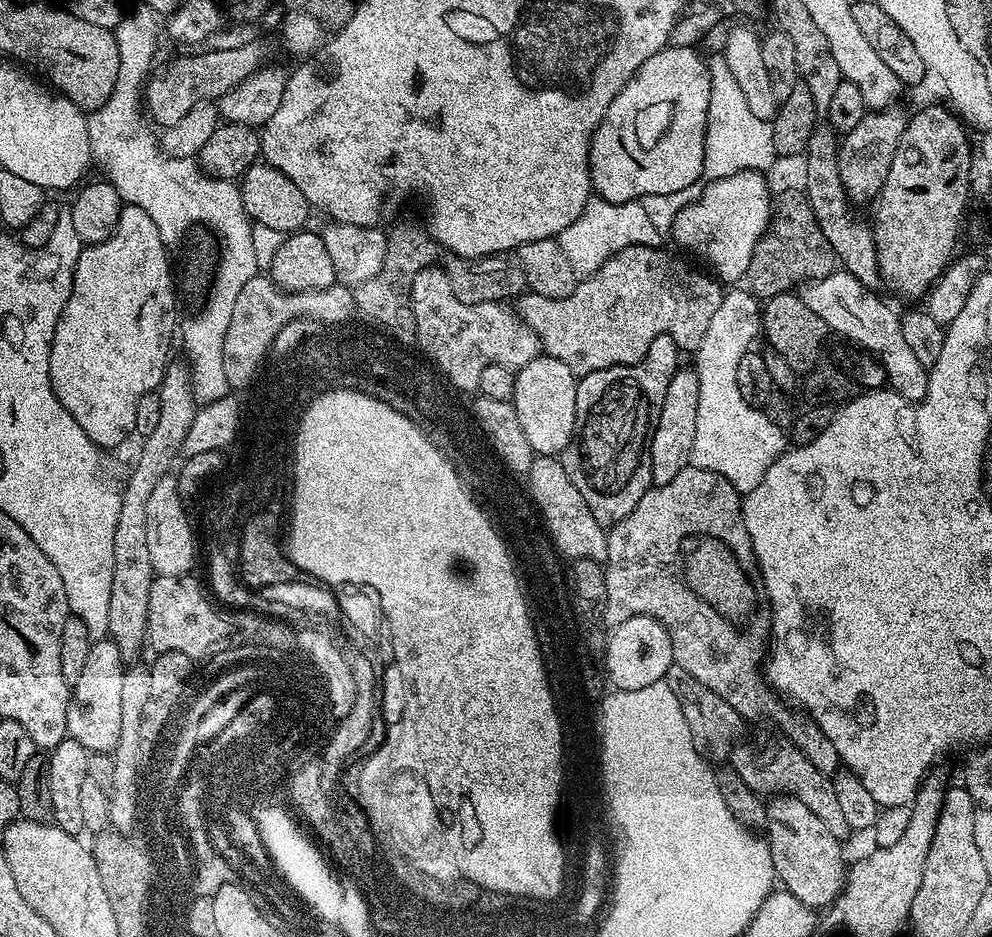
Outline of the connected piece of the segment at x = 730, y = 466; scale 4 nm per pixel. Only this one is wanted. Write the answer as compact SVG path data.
M747 290L725 291L720 297L718 311L706 330L699 348L694 353L694 367L698 374L698 430L694 430L694 450L691 467L705 468L722 474L736 487L737 492L747 494L762 482L766 470L786 450L785 429L774 426L770 418L757 405L748 404L738 390L738 362L753 347L752 339L762 332L762 308L755 296Z

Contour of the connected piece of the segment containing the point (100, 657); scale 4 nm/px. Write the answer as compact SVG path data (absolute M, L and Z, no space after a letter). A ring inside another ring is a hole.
M112 638L97 640L93 643L89 657L86 658L82 674L73 683L67 708L68 736L80 743L92 754L111 753L120 738L122 715L122 686L126 669L122 664L124 655Z

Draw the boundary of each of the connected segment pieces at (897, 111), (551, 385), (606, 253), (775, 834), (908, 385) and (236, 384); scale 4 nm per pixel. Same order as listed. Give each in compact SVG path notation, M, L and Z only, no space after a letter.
M889 106L869 111L854 126L854 130L843 133L838 144L836 163L840 166L840 177L844 192L853 205L861 206L867 200L875 201L880 195L880 188L886 182L886 174L890 174L890 162L894 162L894 150L898 150L898 142L902 138L909 117L904 116L899 106Z
M547 354L537 356L516 372L516 385L511 401L516 407L518 422L522 422L526 442L530 442L536 456L559 457L568 449L568 443L576 433L577 383L577 377L572 375L570 366Z
M590 198L582 214L578 214L578 218L574 218L574 222L570 222L570 226L560 232L558 239L562 254L566 254L570 266L574 266L577 277L583 278L592 276L610 257L626 246L645 244L651 248L657 247L662 234L654 222L650 222L650 214L646 214L643 203L631 200L625 204L615 204L609 200Z
M787 794L777 795L766 804L766 843L772 859L772 870L777 881L782 883L783 891L788 892L798 902L808 908L824 910L839 898L846 879L846 866L840 862L841 841L832 833L830 826L818 818L796 797Z
M834 270L826 278L814 280L802 288L806 306L822 318L825 329L832 331L833 328L840 335L837 337L855 341L864 351L872 353L884 368L887 387L904 400L919 402L928 389L929 369L922 366L904 341L900 316L892 313L890 305L883 304L870 292L865 284L858 282L858 278L843 270Z
M257 274L242 286L234 305L230 326L226 326L226 342L224 343L224 362L242 368L225 368L226 378L233 389L244 388L261 371L256 360L260 359L261 352L267 348L272 335L280 328L284 321L292 316L320 316L325 320L343 320L348 316L349 295L352 289L345 284L331 284L326 290L310 290L309 292L285 292L267 275Z

